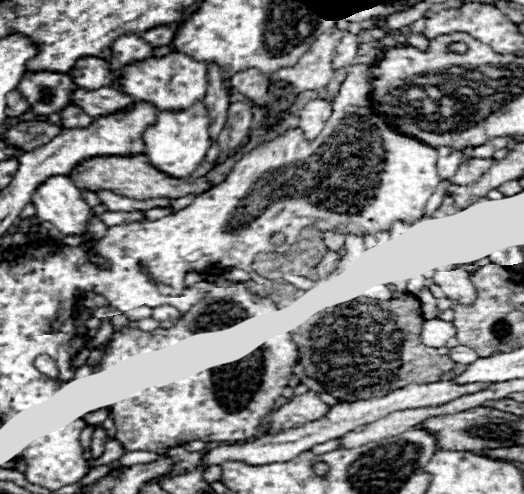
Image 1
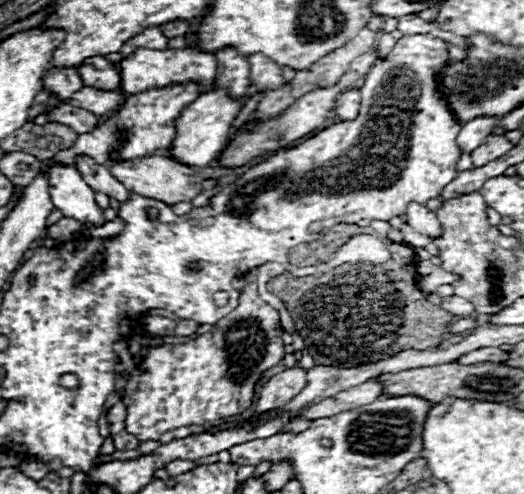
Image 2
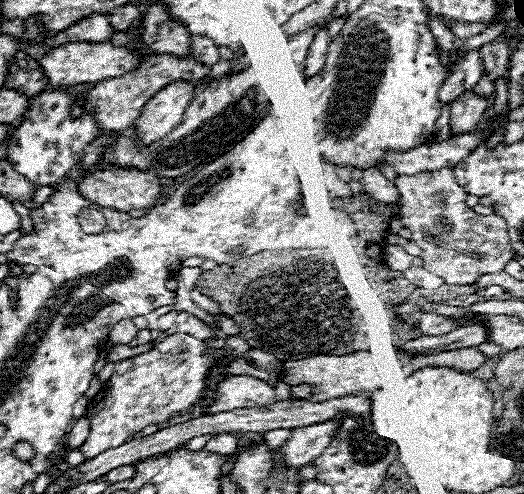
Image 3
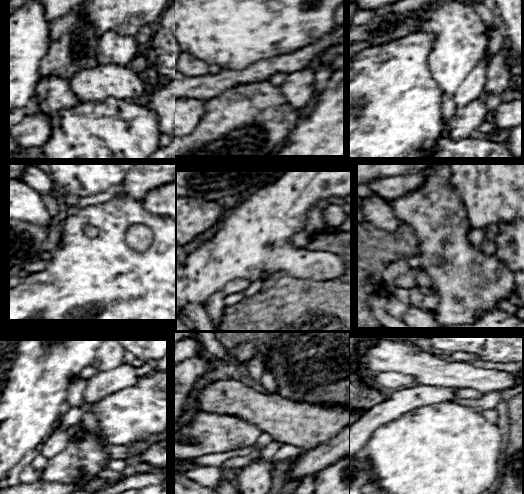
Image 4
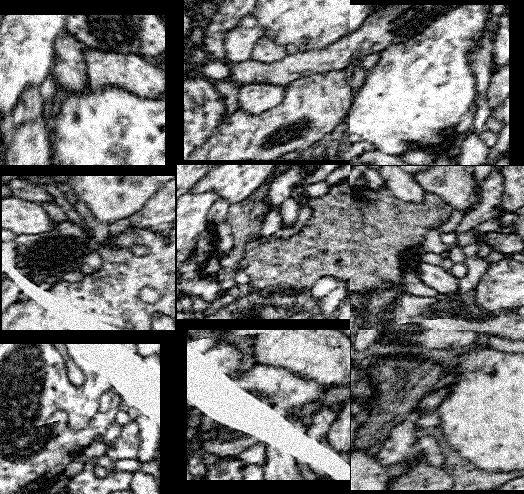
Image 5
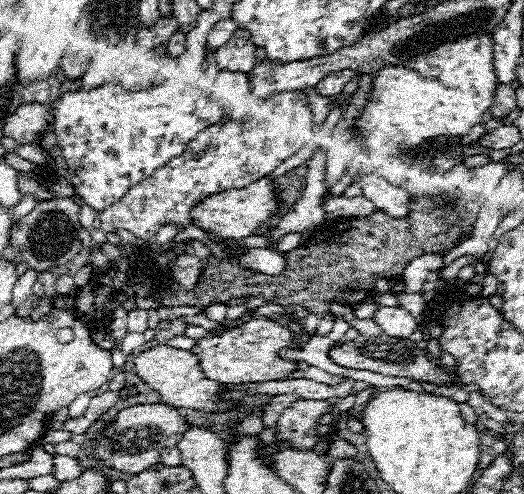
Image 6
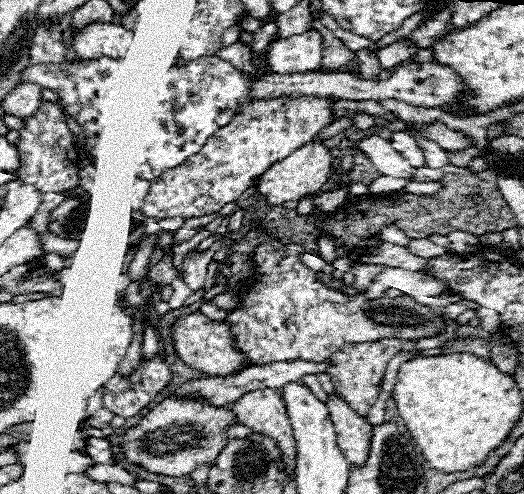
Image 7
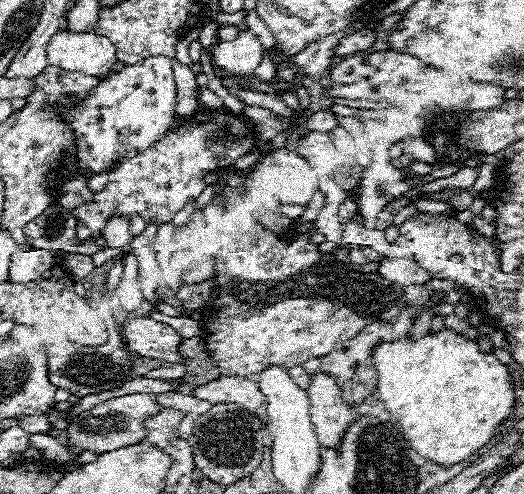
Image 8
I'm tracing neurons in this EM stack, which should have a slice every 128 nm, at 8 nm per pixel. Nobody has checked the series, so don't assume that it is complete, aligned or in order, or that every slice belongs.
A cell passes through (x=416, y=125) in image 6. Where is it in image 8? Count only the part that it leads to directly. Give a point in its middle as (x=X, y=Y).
(x=460, y=26)

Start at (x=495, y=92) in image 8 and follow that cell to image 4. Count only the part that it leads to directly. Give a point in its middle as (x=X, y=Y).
(x=511, y=113)

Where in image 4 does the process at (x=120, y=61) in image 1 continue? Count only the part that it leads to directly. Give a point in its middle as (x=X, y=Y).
(x=113, y=49)

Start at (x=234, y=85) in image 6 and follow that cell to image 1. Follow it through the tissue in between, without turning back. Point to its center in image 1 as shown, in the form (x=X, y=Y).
(x=178, y=145)

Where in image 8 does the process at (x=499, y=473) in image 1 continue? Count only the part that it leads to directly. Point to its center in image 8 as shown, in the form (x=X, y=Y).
(x=448, y=399)

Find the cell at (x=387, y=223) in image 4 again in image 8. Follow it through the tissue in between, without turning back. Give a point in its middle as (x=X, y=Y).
(x=317, y=148)

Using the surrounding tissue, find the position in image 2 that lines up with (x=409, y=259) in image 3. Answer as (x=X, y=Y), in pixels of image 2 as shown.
(x=439, y=283)

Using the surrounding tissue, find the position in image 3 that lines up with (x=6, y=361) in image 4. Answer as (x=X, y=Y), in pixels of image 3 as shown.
(x=35, y=340)

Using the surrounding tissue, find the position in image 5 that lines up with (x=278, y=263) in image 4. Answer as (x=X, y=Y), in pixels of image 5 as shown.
(x=321, y=213)

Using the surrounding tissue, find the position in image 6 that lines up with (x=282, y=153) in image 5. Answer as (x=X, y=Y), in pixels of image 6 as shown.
(x=251, y=181)

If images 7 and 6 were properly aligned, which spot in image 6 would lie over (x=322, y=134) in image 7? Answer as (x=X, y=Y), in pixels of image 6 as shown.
(x=284, y=163)

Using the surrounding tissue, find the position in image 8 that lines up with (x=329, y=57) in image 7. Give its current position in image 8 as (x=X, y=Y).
(x=266, y=66)

